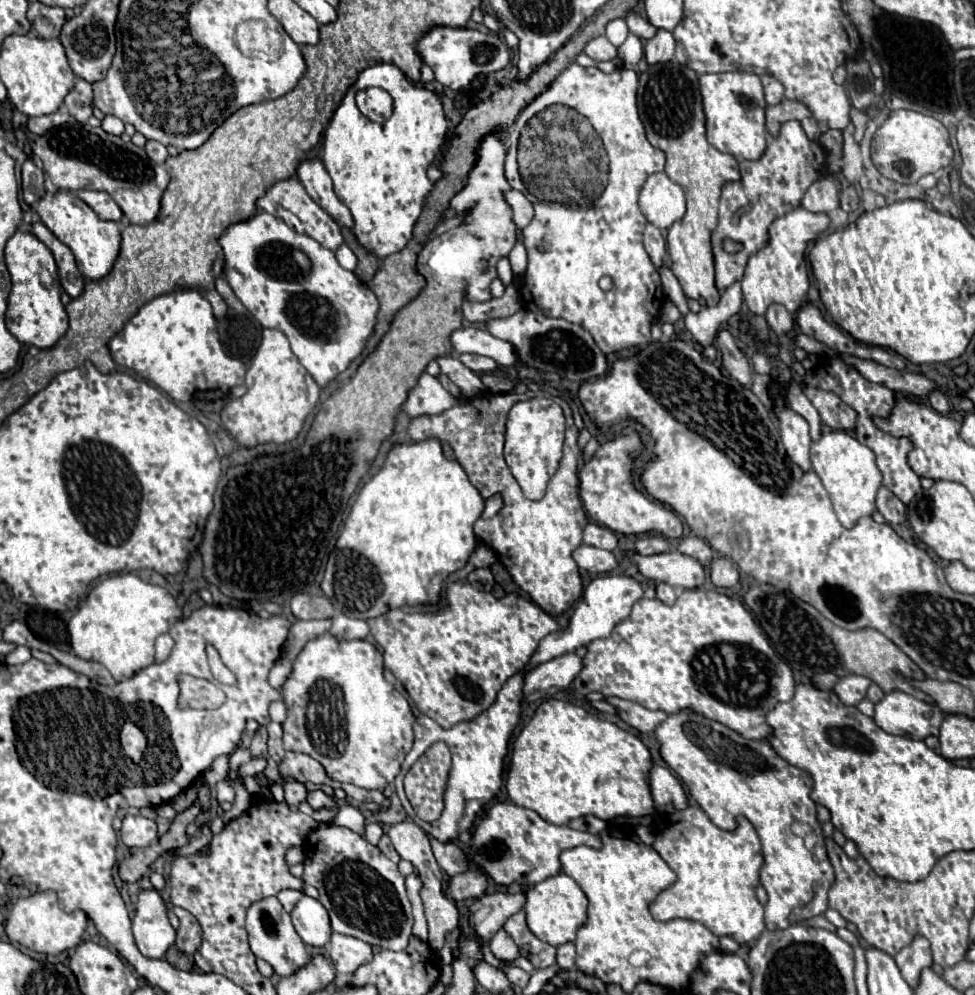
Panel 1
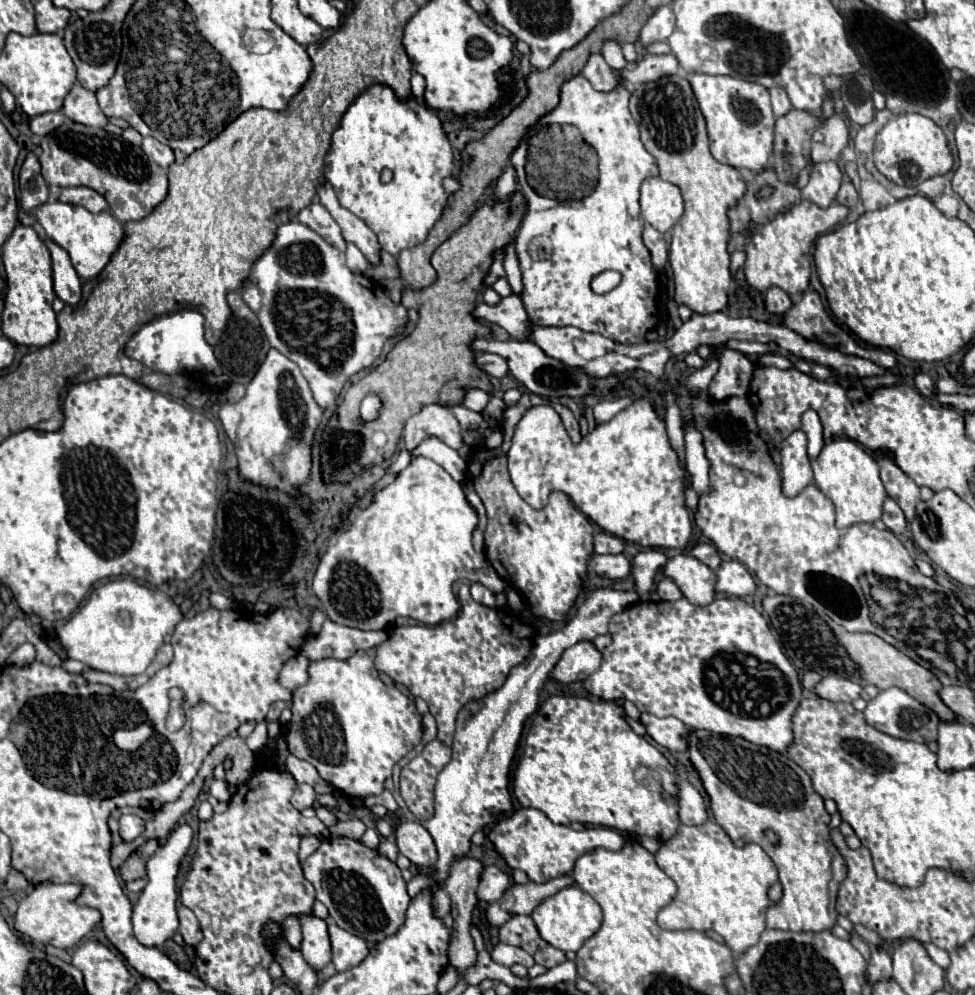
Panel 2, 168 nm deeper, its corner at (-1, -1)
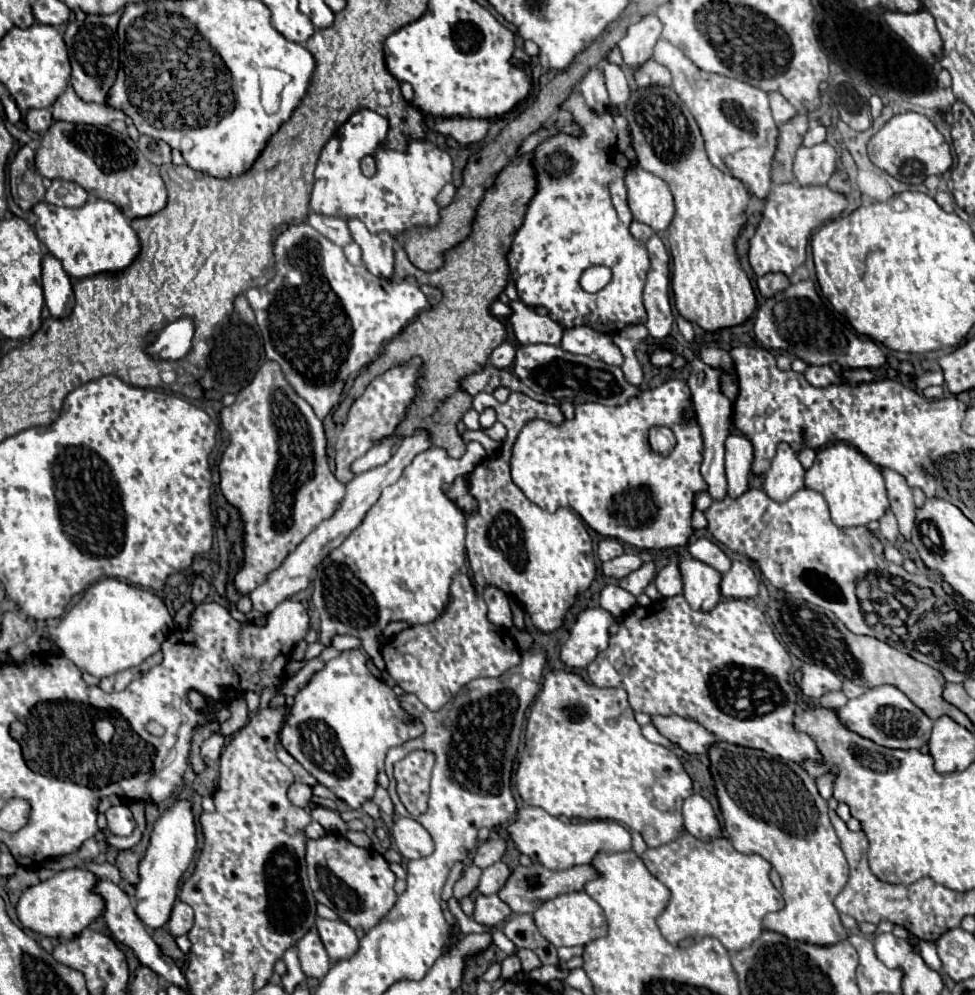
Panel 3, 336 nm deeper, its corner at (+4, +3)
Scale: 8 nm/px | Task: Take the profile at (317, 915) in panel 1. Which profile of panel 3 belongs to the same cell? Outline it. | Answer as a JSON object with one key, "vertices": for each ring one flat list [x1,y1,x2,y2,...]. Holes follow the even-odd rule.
{"vertices":[[315,931,305,933,297,941,297,951,299,951,303,973,307,977,323,979,325,973,329,971,329,957,327,957,327,951,323,949,323,943,319,941,319,935]]}

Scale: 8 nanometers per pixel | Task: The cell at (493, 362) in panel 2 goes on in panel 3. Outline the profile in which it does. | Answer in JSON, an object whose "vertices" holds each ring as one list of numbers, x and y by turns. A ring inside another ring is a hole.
{"vertices":[[501,343,489,357,489,365,497,367,497,369,505,369,513,363,515,357,515,347,511,343]]}

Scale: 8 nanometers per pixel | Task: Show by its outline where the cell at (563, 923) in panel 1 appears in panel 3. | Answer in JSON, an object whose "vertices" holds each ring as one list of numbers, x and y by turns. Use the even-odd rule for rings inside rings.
{"vertices":[[571,891,557,895,551,901,545,901,535,913,533,919,537,923,539,933,553,943,555,947,573,947,573,945,587,945,593,939,599,939,607,933,607,921,603,917,603,909,595,903,585,891]]}

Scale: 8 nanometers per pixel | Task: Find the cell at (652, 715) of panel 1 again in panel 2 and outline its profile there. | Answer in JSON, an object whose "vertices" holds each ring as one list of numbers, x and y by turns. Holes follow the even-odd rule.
{"vertices":[[642,713,642,725,648,729,648,735,662,747,670,751,686,751,688,749,688,733,690,729,676,717,656,717,650,713]]}

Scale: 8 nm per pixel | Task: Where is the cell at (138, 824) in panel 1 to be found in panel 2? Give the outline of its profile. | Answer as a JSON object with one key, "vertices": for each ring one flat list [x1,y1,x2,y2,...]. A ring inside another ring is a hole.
{"vertices":[[122,815,118,823,120,823,120,837,124,841,132,841,144,831,144,821,136,815]]}

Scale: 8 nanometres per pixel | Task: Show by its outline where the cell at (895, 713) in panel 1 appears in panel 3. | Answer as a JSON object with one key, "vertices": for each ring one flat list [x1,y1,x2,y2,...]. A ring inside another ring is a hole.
{"vertices":[[879,685,867,689,861,697,851,699,845,707,839,709,839,717,845,727,851,731,875,741,877,745,891,747,891,749,919,749,931,737,933,721,909,701,909,697,893,685],[889,711,889,717,887,717]]}

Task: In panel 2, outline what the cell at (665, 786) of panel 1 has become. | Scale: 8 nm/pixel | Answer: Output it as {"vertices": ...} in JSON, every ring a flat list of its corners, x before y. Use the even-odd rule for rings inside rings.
{"vertices":[[680,783,678,789,678,805,680,805,680,821,684,825,704,825,708,821,708,811,702,795,690,783]]}

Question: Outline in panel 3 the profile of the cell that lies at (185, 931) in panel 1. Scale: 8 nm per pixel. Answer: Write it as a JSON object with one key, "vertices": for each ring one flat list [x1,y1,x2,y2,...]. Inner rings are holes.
{"vertices":[[177,901,177,903,173,905,171,919,169,919,167,927,169,927,169,933,175,935,175,937,177,937,177,935,187,935,189,929,193,927,193,909,191,909,187,903]]}

